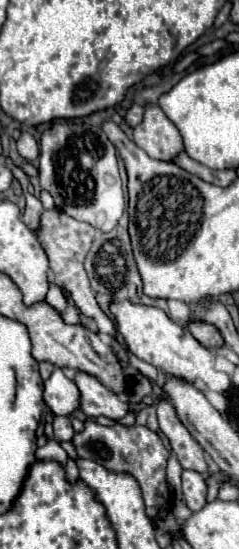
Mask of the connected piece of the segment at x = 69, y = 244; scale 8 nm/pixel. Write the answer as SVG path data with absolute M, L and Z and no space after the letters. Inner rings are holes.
M53 208L53 210L45 210L41 214L41 220L39 220L39 230L33 230L33 234L37 236L37 240L41 242L41 246L45 248L47 256L49 256L49 266L51 266L51 272L53 272L53 278L55 278L55 284L65 290L71 300L75 302L75 306L79 308L79 312L83 316L89 316L97 322L99 326L99 332L117 340L125 350L127 350L127 358L131 362L131 366L135 370L139 370L143 376L147 376L149 380L157 380L159 372L155 366L147 364L145 360L133 356L133 352L129 352L129 346L125 344L125 338L117 332L117 324L111 316L107 316L101 306L97 304L95 300L95 292L91 290L91 284L89 284L89 278L87 278L87 272L83 268L83 262L85 262L85 256L91 248L91 242L93 242L93 236L95 236L95 228L91 224L85 224L85 222L79 222L79 220L73 220L71 216L65 216L65 212L61 212L59 208Z

